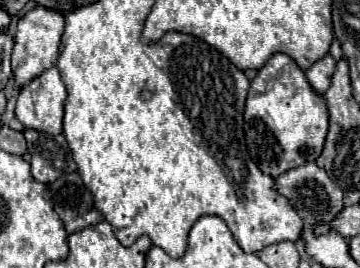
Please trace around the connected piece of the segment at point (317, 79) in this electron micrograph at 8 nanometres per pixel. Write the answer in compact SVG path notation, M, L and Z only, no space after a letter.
M327 54L325 58L321 58L319 62L315 62L315 64L305 72L311 88L313 88L317 94L325 94L325 90L329 88L333 70L335 70L335 60L333 60L331 54Z

